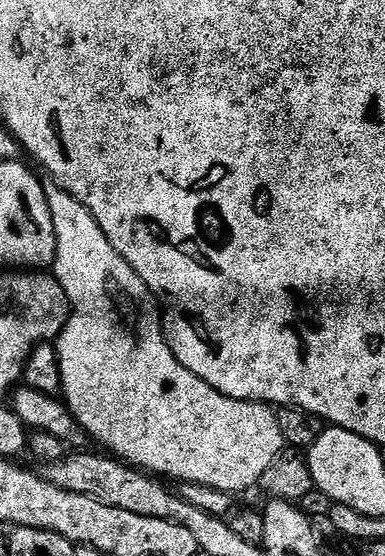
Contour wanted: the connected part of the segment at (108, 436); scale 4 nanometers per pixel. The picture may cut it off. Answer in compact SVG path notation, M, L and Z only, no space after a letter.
M52 183L47 186L48 201L52 204L52 218L56 227L56 264L54 266L54 276L60 282L62 288L68 296L70 312L68 322L60 336L56 338L54 344L58 351L58 359L62 367L62 377L64 388L62 390L62 400L68 406L68 410L74 415L82 428L88 432L89 438L100 445L105 445L105 450L111 451L119 460L133 466L139 467L153 475L165 475L169 473L172 477L177 477L177 482L189 485L208 485L211 489L217 489L223 493L239 495L247 489L256 489L259 486L262 475L266 475L266 467L274 463L274 459L285 452L286 442L282 435L282 427L277 410L270 405L262 405L258 401L243 401L242 399L230 399L222 395L210 383L206 383L194 371L182 367L174 355L174 351L168 345L166 336L166 325L162 320L162 309L157 298L152 296L152 292L146 287L144 280L126 263L126 259L118 253L106 239L106 235L100 230L98 219L74 195L70 195L59 185Z

